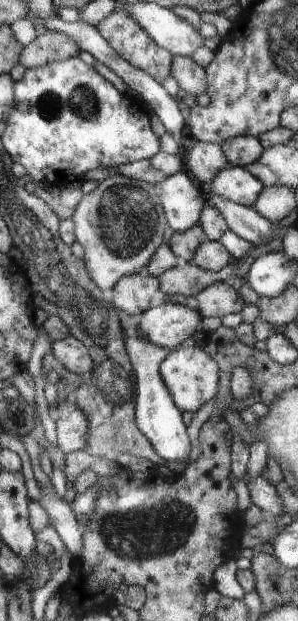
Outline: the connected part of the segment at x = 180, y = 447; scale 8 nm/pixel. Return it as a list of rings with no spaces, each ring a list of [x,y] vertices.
[[[122,314],[122,329],[124,329],[126,355],[134,367],[134,377],[136,377],[135,421],[138,429],[150,440],[154,451],[161,458],[161,463],[170,465],[179,473],[188,463],[191,463],[189,454],[192,445],[186,433],[187,426],[183,422],[181,411],[174,405],[172,395],[168,393],[160,377],[160,363],[172,353],[172,349],[162,349],[150,343],[148,339],[142,339],[136,317]]]

